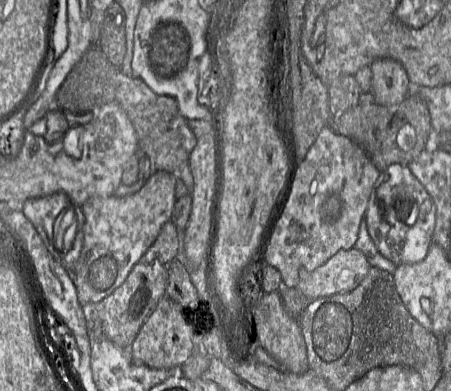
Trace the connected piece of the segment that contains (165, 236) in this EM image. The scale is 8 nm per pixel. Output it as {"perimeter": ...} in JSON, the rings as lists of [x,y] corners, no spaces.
{"perimeter":[[[169,220],[166,222],[154,243],[147,249],[139,262],[159,262],[168,264],[178,255],[179,237],[176,225]]]}

